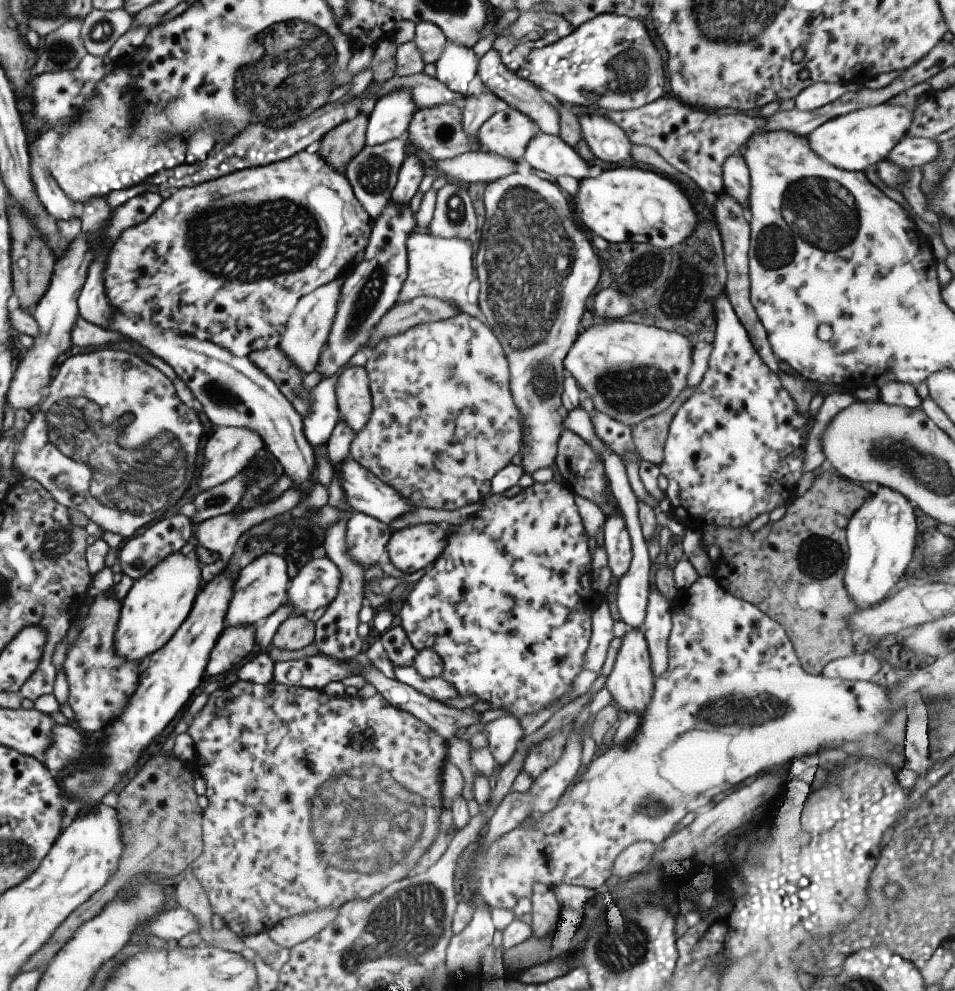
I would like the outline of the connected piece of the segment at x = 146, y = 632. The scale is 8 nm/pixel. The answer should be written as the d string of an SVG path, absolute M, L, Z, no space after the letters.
M177 551L165 556L149 572L133 581L120 602L114 634L116 655L121 659L141 662L142 658L158 651L173 636L185 620L200 589L199 564L192 554L183 555Z

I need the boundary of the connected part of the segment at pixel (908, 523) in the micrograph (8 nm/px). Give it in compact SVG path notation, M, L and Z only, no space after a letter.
M880 486L848 518L844 528L848 546L843 584L857 610L881 602L889 596L913 558L917 526L911 503L896 490Z

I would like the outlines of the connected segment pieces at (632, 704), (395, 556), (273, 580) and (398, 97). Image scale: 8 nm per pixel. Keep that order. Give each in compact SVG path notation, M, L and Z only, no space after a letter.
M633 629L625 633L620 639L621 645L615 657L612 670L606 676L604 687L609 691L613 704L619 710L636 713L640 716L650 701L654 685L646 640L641 629Z
M437 523L408 526L391 533L384 560L401 572L415 572L434 562L445 548L447 537L445 526Z
M267 552L245 561L234 580L231 598L224 618L224 626L255 625L267 618L276 608L286 600L288 580L284 558Z
M393 89L377 97L367 116L364 144L373 146L397 139L408 128L415 110L409 89Z

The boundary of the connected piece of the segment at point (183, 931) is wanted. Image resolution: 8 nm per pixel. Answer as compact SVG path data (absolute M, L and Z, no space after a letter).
M184 908L162 910L150 923L150 934L161 940L179 940L190 932L198 931L198 923L194 916Z

